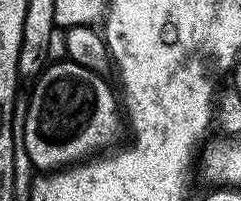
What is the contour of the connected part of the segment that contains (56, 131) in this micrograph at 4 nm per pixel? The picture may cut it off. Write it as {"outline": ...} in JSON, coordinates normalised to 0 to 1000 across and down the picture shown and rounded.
{"outline":[[[237,299],[228,313],[203,318],[187,338],[183,358],[162,383],[145,388],[141,418],[149,423],[133,443],[133,488],[116,502],[116,547],[100,562],[100,701],[91,682],[91,741],[116,756],[116,781],[141,816],[166,836],[166,851],[228,851],[237,841],[261,841],[286,821],[320,816],[353,791],[378,786],[386,771],[411,766],[419,751],[444,746],[448,721],[481,682],[481,637],[506,622],[506,582],[490,557],[490,483],[465,468],[456,428],[432,408],[436,388],[419,368],[394,363],[386,343],[361,343],[340,333],[324,313],[307,313],[290,299]]]}

